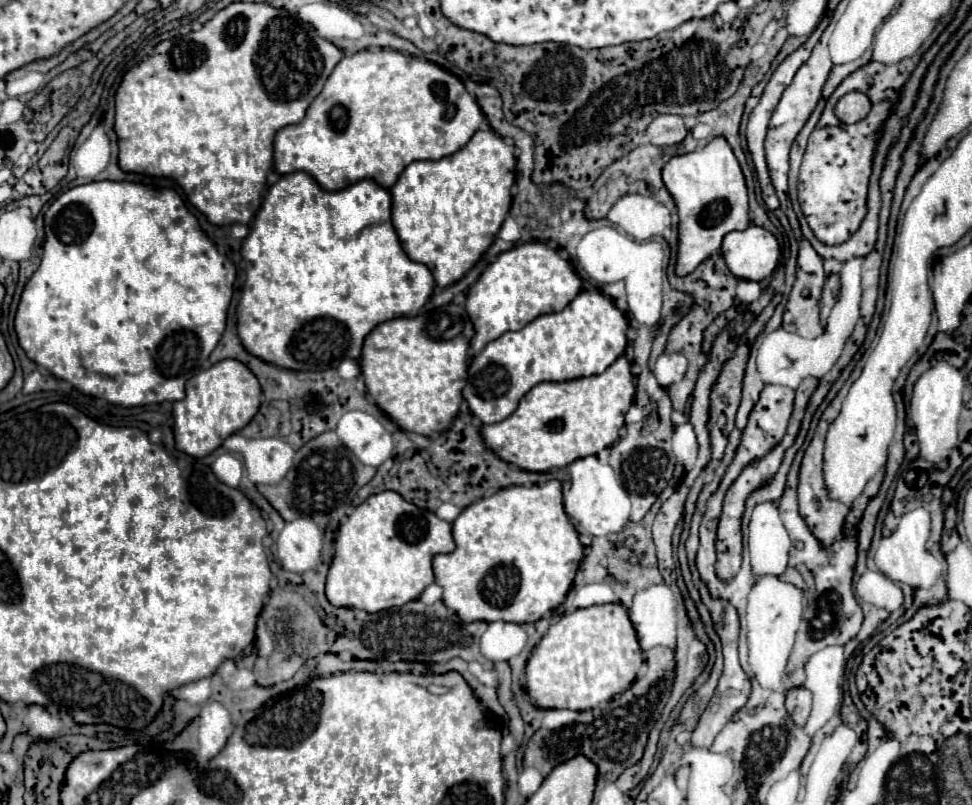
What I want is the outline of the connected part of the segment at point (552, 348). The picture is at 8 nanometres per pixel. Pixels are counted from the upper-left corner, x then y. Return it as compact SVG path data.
M582 291L568 307L564 307L558 313L540 315L534 321L530 321L524 329L514 333L504 333L496 341L490 341L480 355L476 355L468 369L468 383L464 387L464 399L470 405L470 411L474 417L478 417L484 425L486 423L498 423L504 421L508 415L512 415L520 403L520 399L538 383L544 381L572 381L588 375L598 375L606 367L610 367L626 349L628 345L628 317L624 311L620 311L614 301L604 295L602 291Z

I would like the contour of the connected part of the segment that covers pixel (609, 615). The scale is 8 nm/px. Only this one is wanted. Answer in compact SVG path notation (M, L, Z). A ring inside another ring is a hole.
M592 605L576 609L550 625L526 665L528 695L542 709L586 711L624 693L644 663L644 651L622 605Z

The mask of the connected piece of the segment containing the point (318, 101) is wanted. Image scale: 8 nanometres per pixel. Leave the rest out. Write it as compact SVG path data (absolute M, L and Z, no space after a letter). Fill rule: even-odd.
M364 49L346 55L336 65L322 93L310 103L306 117L298 125L288 125L276 133L274 169L280 175L306 171L326 191L336 191L362 179L372 179L380 187L390 189L412 161L434 161L462 149L480 129L482 121L480 105L450 71L394 49Z

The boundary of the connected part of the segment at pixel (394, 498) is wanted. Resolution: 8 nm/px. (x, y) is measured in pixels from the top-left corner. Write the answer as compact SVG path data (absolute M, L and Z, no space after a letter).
M382 491L378 495L370 495L338 529L336 553L326 581L326 597L332 605L356 607L368 613L378 613L390 607L404 605L418 599L422 591L430 583L434 583L432 559L438 553L452 553L454 549L456 543L452 537L452 525L448 521L442 521L436 513L420 511L416 505L404 501L396 491Z

